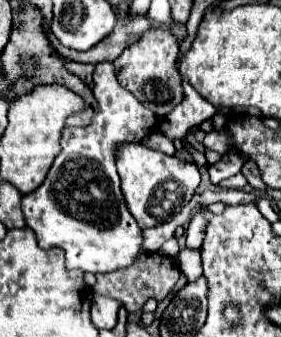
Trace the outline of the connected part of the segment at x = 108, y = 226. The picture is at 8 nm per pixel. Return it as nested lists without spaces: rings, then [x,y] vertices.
[[[101,62],[95,66],[95,72],[93,72],[93,98],[97,100],[97,112],[95,116],[91,118],[91,124],[85,126],[85,128],[64,128],[63,136],[61,136],[60,144],[63,146],[61,154],[55,158],[51,170],[49,170],[49,176],[45,178],[45,182],[41,184],[41,188],[37,188],[37,192],[31,192],[29,196],[23,196],[23,214],[25,214],[25,220],[27,220],[27,226],[33,228],[39,244],[43,248],[51,248],[51,246],[57,246],[57,248],[63,248],[65,250],[65,256],[67,256],[67,266],[69,268],[79,268],[83,272],[93,272],[93,274],[107,274],[107,272],[115,272],[115,270],[121,270],[121,268],[129,268],[141,254],[143,250],[143,230],[137,226],[137,222],[133,220],[131,212],[125,208],[125,198],[121,194],[121,188],[119,188],[119,176],[117,176],[117,170],[115,170],[115,146],[121,144],[121,142],[141,142],[151,130],[153,126],[157,126],[157,116],[153,112],[149,112],[149,108],[145,108],[129,90],[121,88],[117,78],[115,78],[115,68],[111,62]]]

